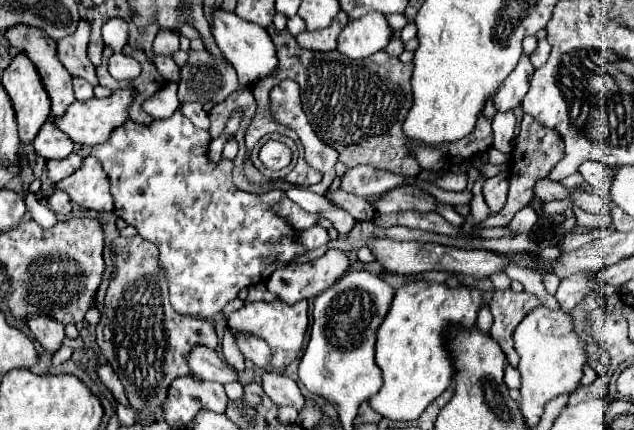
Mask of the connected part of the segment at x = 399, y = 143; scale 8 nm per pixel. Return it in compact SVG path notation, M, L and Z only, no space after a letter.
M270 25L266 31L276 45L278 65L268 77L258 79L252 85L258 109L254 121L246 131L244 175L248 177L248 181L256 184L265 181L262 173L248 159L254 145L266 133L276 131L283 134L283 130L289 130L287 131L289 135L295 134L293 130L275 122L269 112L270 89L284 79L292 79L300 85L302 107L304 113L308 115L312 129L324 143L336 147L336 151L340 153L340 161L346 167L366 163L376 169L386 169L400 175L418 175L420 165L412 155L406 153L404 143L410 139L406 139L402 133L404 117L408 113L408 107L412 105L412 91L410 91L412 63L402 63L400 59L390 57L384 51L378 51L368 59L348 59L340 51L308 51L300 47L296 37L290 35L286 29L278 31L274 25Z

